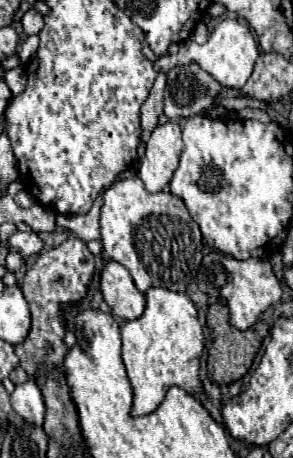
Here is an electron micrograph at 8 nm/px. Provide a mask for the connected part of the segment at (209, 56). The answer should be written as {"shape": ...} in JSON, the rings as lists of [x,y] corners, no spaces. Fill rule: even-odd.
{"shape":[[[228,16],[228,18],[222,18],[218,22],[218,26],[212,30],[210,38],[206,44],[196,44],[192,40],[184,40],[180,44],[180,50],[176,54],[176,60],[178,62],[172,62],[172,56],[162,56],[154,62],[154,68],[156,70],[162,70],[162,72],[168,72],[170,68],[174,68],[176,64],[182,66],[182,64],[190,64],[190,62],[198,62],[202,70],[206,70],[208,74],[212,74],[222,86],[226,88],[242,88],[246,84],[246,80],[250,78],[252,70],[254,70],[254,64],[256,64],[256,58],[258,58],[258,44],[250,32],[250,28],[236,20],[234,16]]]}

